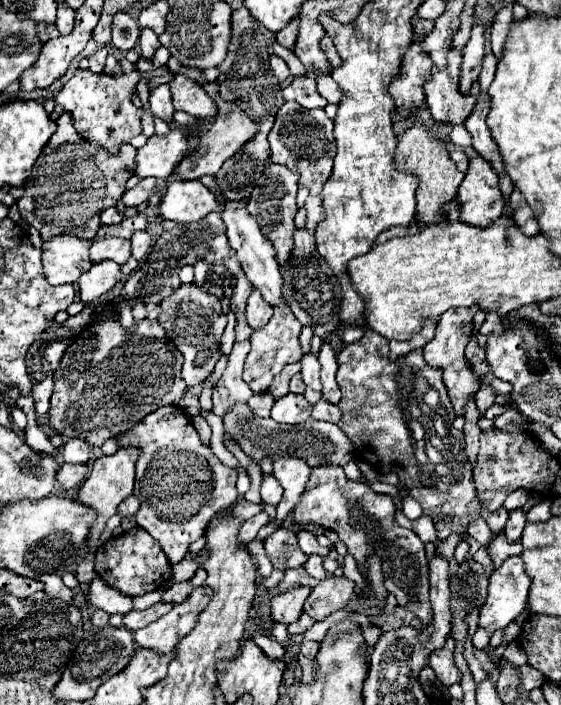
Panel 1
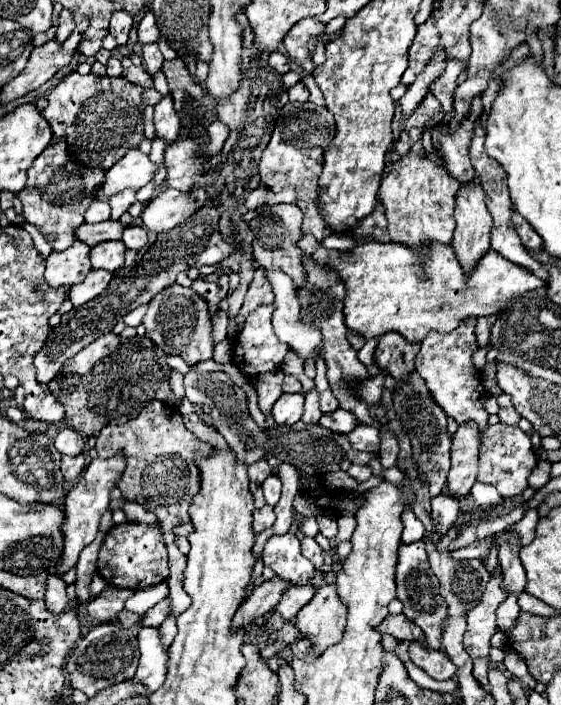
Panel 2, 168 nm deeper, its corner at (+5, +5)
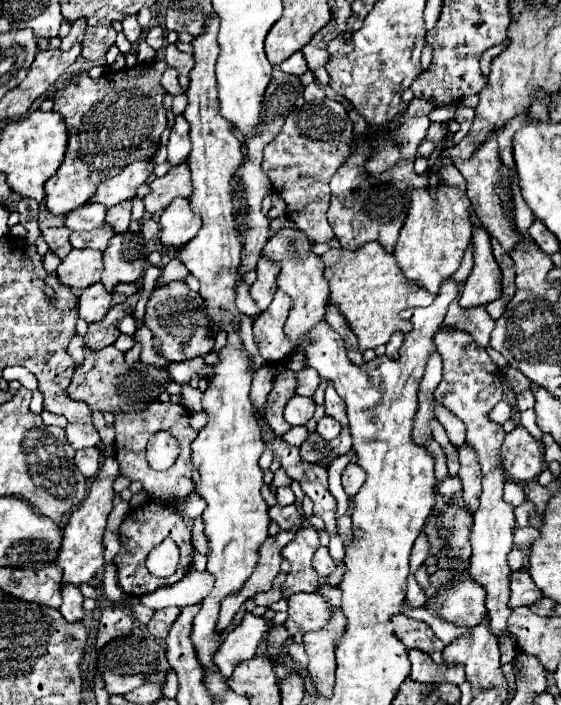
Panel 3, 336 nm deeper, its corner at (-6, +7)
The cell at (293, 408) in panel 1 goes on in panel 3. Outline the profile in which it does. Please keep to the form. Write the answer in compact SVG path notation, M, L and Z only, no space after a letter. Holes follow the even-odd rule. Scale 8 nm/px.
M294 395L284 409L284 417L290 425L306 425L316 411L316 403L312 397L302 397Z

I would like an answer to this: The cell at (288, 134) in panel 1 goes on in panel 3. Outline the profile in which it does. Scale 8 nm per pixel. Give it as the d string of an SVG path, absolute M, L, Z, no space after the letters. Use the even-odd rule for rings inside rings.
M322 99L304 103L300 109L292 111L278 137L264 149L264 173L270 177L274 191L286 201L290 219L300 231L314 239L314 243L328 243L334 237L326 217L330 205L328 183L352 153L352 143L354 133L346 107L338 101Z

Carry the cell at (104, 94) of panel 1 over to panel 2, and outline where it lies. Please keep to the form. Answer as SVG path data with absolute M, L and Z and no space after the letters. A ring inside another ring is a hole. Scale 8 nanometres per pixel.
M71 71L63 81L49 93L47 109L41 115L49 121L53 129L53 141L61 135L69 143L69 153L75 161L87 167L109 169L115 165L129 149L139 147L143 137L143 87L129 83L125 77L95 77Z

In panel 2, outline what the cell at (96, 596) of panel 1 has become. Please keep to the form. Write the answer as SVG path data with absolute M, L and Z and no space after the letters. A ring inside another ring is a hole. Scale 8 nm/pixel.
M167 583L153 585L153 587L149 587L149 589L137 591L133 597L129 597L127 603L125 603L125 609L143 615L143 613L147 613L147 609L151 609L153 605L157 605L159 601L163 601L167 595L169 595Z

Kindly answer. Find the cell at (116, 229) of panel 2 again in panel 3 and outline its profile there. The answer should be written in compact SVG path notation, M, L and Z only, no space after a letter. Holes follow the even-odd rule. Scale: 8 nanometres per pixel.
M102 225L102 227L92 229L92 231L76 231L70 235L70 245L76 249L88 247L88 249L104 251L112 235L114 233L112 233L112 229L108 229L108 225Z

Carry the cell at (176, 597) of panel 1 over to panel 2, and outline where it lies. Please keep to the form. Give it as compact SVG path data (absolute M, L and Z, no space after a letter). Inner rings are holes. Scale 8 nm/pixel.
M163 599L161 603L157 603L155 607L151 607L151 609L145 613L141 625L147 625L147 627L159 627L159 625L165 621L165 617L167 617L169 613L171 613L169 599Z

